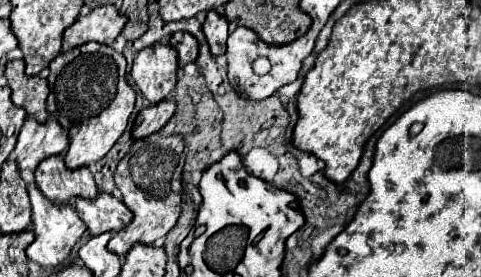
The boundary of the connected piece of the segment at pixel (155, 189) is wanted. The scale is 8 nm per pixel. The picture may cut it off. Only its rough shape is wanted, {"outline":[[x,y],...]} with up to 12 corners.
{"outline":[[137,139],[113,177],[133,221],[107,249],[151,245],[181,215],[185,141]]}

